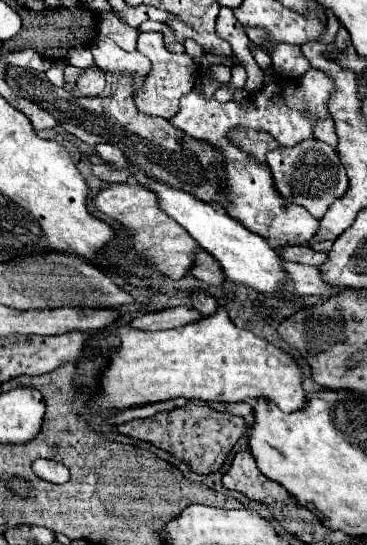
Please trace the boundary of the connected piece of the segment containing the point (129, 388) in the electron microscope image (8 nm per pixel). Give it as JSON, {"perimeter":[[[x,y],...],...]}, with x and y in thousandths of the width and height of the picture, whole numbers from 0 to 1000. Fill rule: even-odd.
{"perimeter":[[[594,565],[583,580],[561,580],[529,594],[469,606],[387,609],[335,598],[316,606],[316,613],[332,631],[300,646],[300,672],[278,686],[272,727],[245,741],[256,756],[267,749],[354,749],[485,727],[556,738],[665,738],[670,730],[725,730],[768,756],[812,756],[839,741],[834,716],[823,712],[823,672],[785,646],[741,635],[676,606],[638,598],[610,565]]]}

